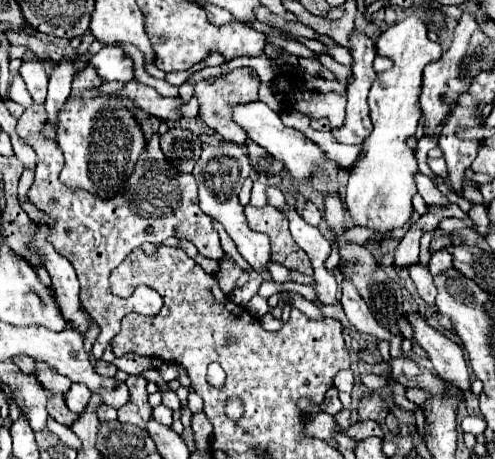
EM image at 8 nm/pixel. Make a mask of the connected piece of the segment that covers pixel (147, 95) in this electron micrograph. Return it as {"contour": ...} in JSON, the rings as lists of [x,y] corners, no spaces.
{"contour":[[[129,81],[125,83],[125,87],[121,91],[117,91],[119,97],[127,99],[129,103],[133,103],[135,107],[147,111],[149,115],[153,117],[159,117],[159,119],[179,119],[181,113],[179,113],[179,107],[183,105],[183,101],[177,97],[177,99],[171,99],[171,97],[163,97],[159,95],[153,87],[147,87],[139,81]]]}

